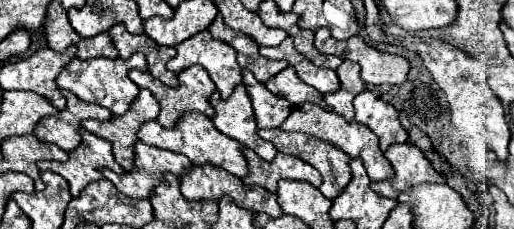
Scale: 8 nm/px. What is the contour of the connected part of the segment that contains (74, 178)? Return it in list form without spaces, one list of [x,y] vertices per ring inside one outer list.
[[[81,129],[81,145],[69,153],[69,159],[65,163],[41,161],[41,163],[37,163],[37,167],[41,171],[49,169],[49,171],[55,171],[61,177],[65,177],[71,187],[73,197],[77,197],[89,183],[99,181],[103,177],[99,173],[99,167],[109,167],[115,173],[123,173],[123,167],[117,165],[113,153],[111,153],[111,143],[85,129]]]

